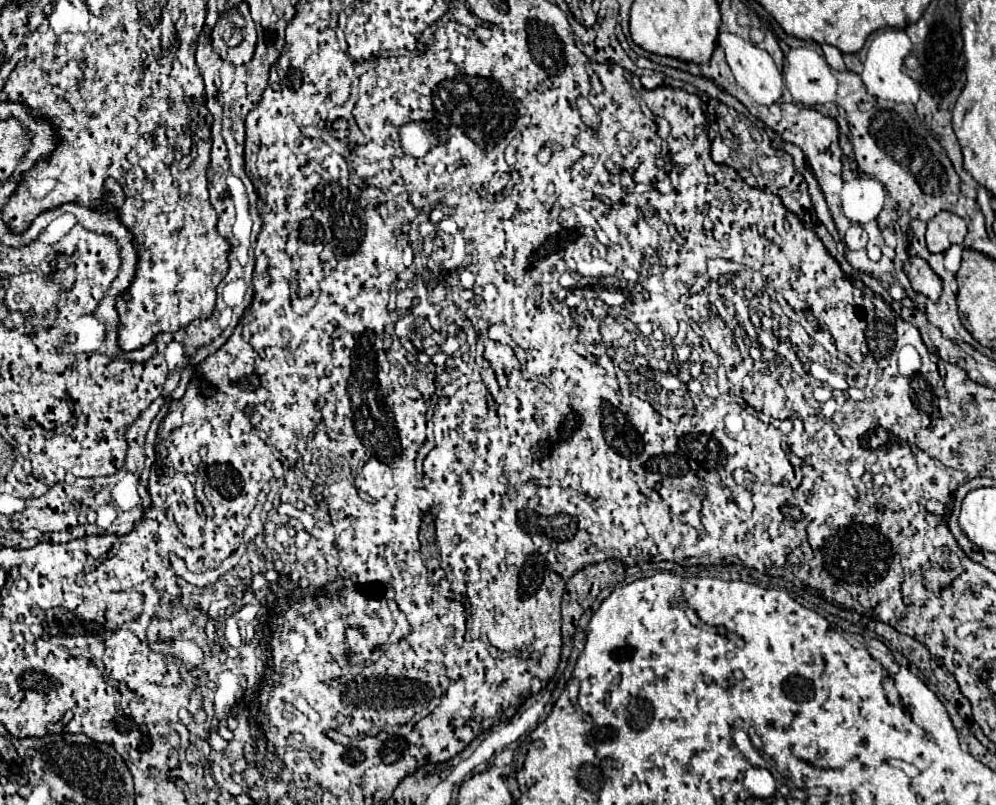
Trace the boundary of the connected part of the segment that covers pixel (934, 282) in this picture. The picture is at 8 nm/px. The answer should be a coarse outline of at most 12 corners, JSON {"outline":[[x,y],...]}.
{"outline":[[922,257],[904,263],[914,291],[938,301],[942,279]]}

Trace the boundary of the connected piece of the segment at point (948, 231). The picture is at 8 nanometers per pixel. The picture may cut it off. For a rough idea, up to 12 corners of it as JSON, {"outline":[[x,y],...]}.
{"outline":[[950,211],[928,221],[930,253],[962,243],[966,221]]}

